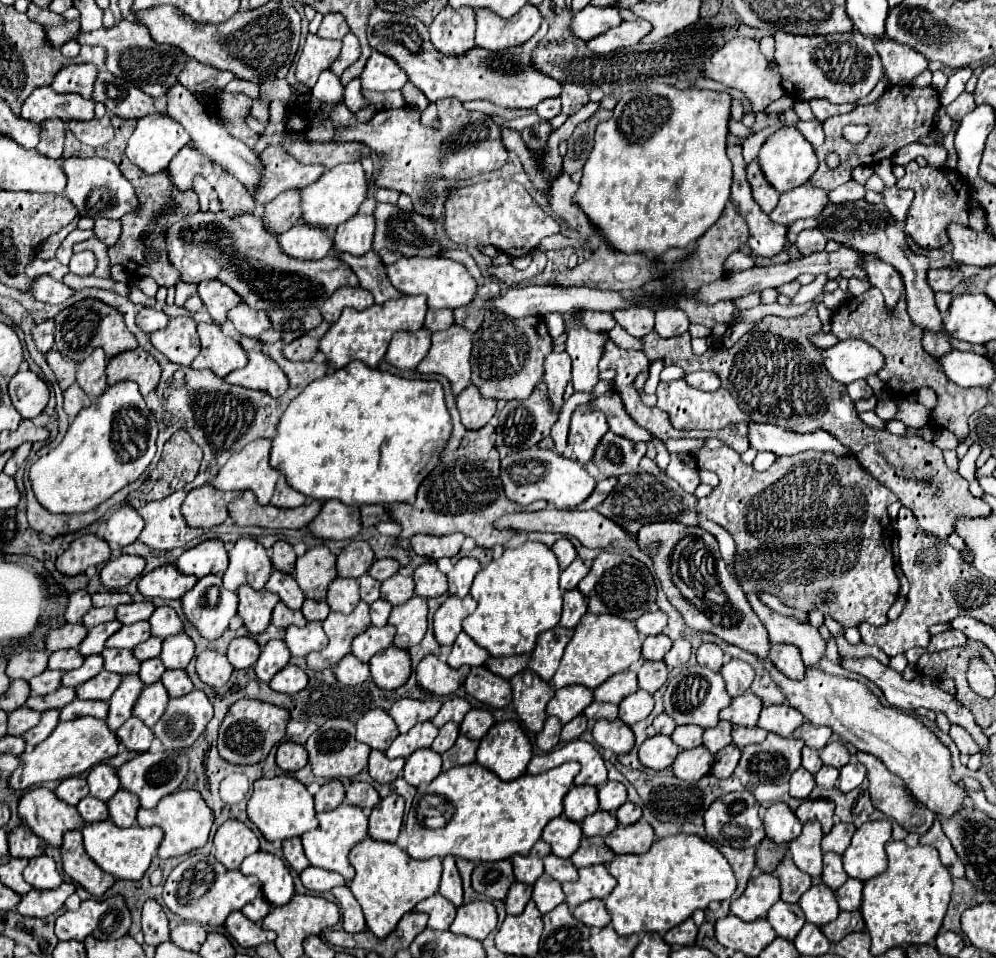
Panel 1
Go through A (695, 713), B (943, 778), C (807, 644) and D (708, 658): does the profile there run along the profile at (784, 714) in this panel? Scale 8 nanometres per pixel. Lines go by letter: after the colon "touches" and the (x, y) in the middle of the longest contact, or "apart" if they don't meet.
A: apart
B: touches (796, 709)
C: apart
D: apart

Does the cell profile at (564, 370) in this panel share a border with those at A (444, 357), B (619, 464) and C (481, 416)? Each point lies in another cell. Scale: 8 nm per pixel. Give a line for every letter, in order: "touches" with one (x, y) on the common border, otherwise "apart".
A: apart
B: apart
C: apart

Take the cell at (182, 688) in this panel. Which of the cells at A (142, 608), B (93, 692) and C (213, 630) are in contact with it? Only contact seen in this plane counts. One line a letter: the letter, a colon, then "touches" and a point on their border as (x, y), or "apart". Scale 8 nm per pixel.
A: apart
B: apart
C: apart

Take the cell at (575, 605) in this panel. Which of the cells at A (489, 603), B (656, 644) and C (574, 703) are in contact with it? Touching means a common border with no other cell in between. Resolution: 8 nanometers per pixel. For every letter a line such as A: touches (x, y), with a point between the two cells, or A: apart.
A: touches (561, 607)
B: apart
C: apart

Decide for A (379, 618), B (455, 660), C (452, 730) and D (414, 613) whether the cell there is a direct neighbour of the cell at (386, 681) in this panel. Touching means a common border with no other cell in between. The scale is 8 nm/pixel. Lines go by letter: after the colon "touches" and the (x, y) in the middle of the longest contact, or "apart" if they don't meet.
A: apart
B: apart
C: apart
D: touches (399, 647)

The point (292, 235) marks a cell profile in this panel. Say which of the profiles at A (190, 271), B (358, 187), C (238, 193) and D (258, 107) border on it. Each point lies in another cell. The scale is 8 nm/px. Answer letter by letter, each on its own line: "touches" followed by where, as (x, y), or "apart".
A: touches (297, 258)
B: touches (313, 227)
C: apart
D: apart

